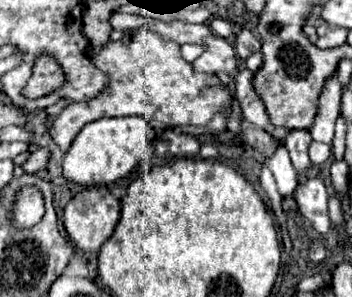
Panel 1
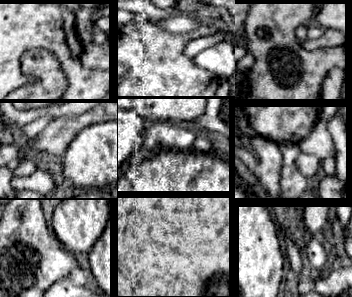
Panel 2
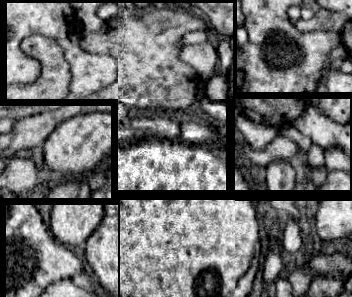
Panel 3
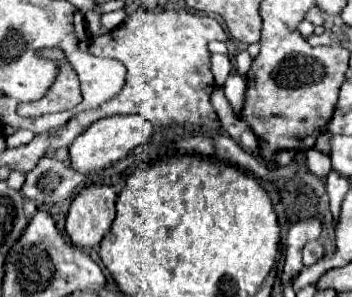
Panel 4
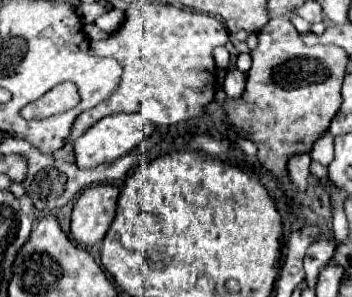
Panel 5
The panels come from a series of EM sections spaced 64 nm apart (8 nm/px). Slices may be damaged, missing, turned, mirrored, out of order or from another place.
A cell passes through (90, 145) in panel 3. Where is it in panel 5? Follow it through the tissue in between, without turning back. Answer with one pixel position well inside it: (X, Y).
(115, 136)

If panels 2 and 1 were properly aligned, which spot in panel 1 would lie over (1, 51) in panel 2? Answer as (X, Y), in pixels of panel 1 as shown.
(12, 47)

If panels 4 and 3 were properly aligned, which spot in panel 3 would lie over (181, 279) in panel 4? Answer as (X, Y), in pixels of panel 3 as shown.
(164, 271)

